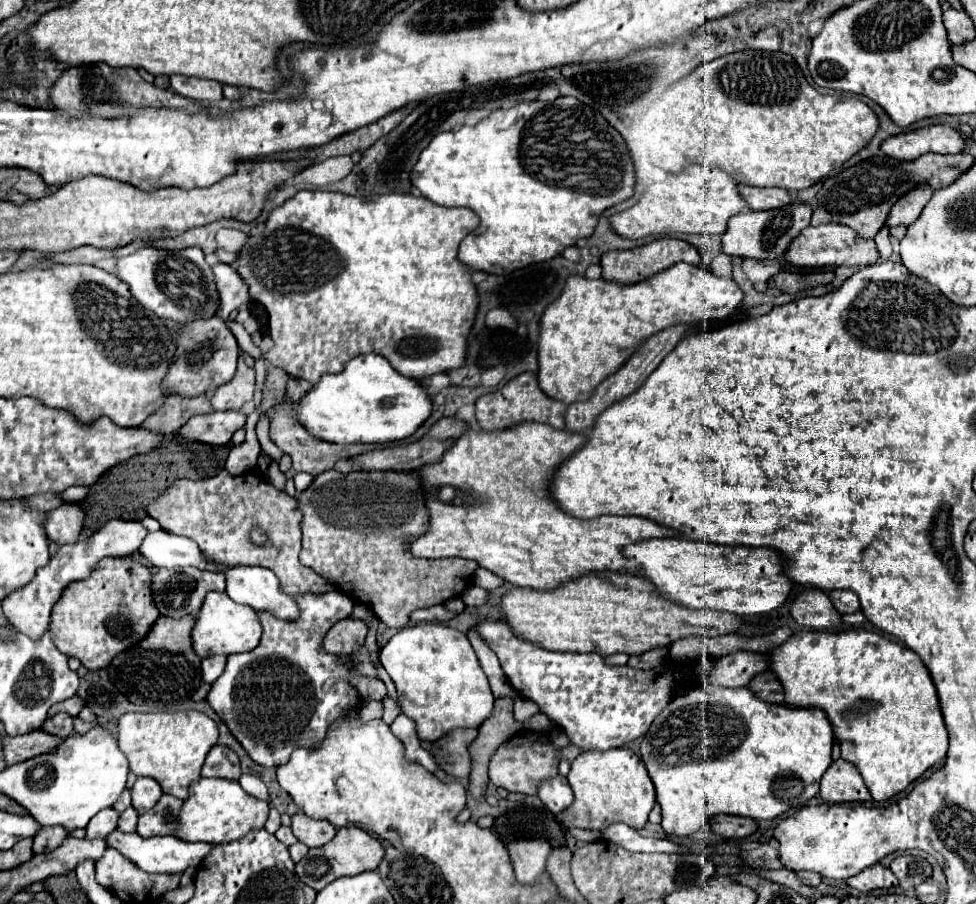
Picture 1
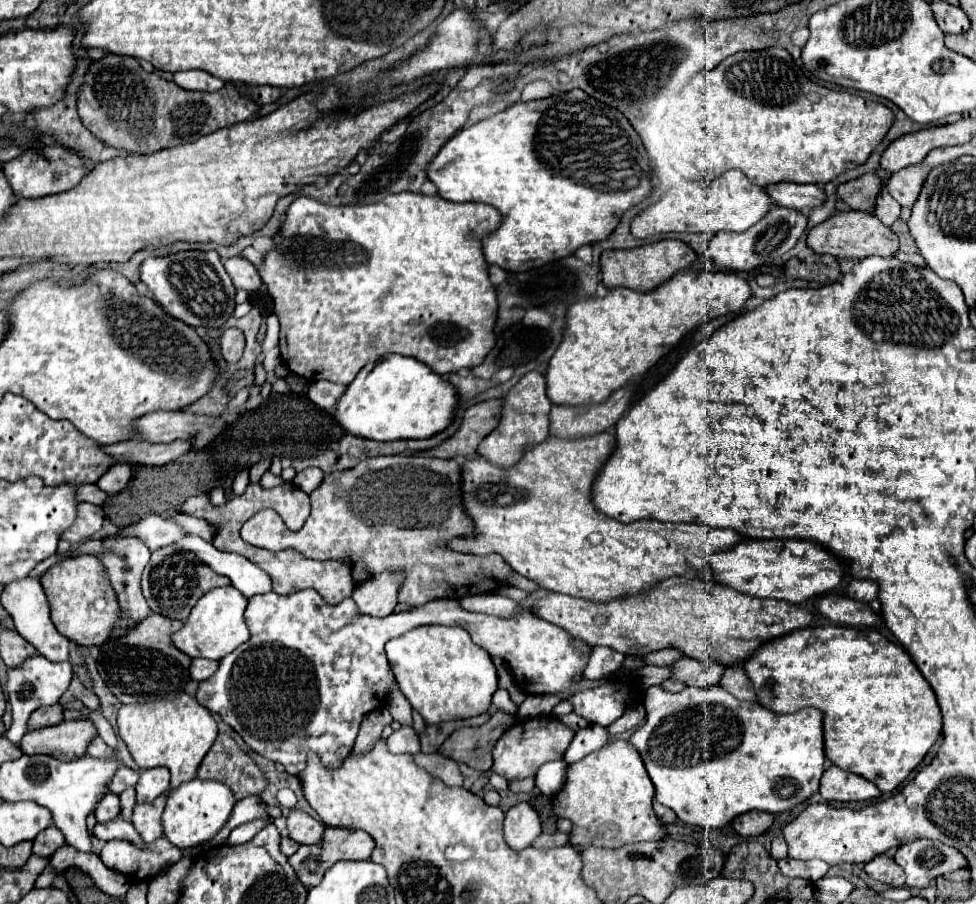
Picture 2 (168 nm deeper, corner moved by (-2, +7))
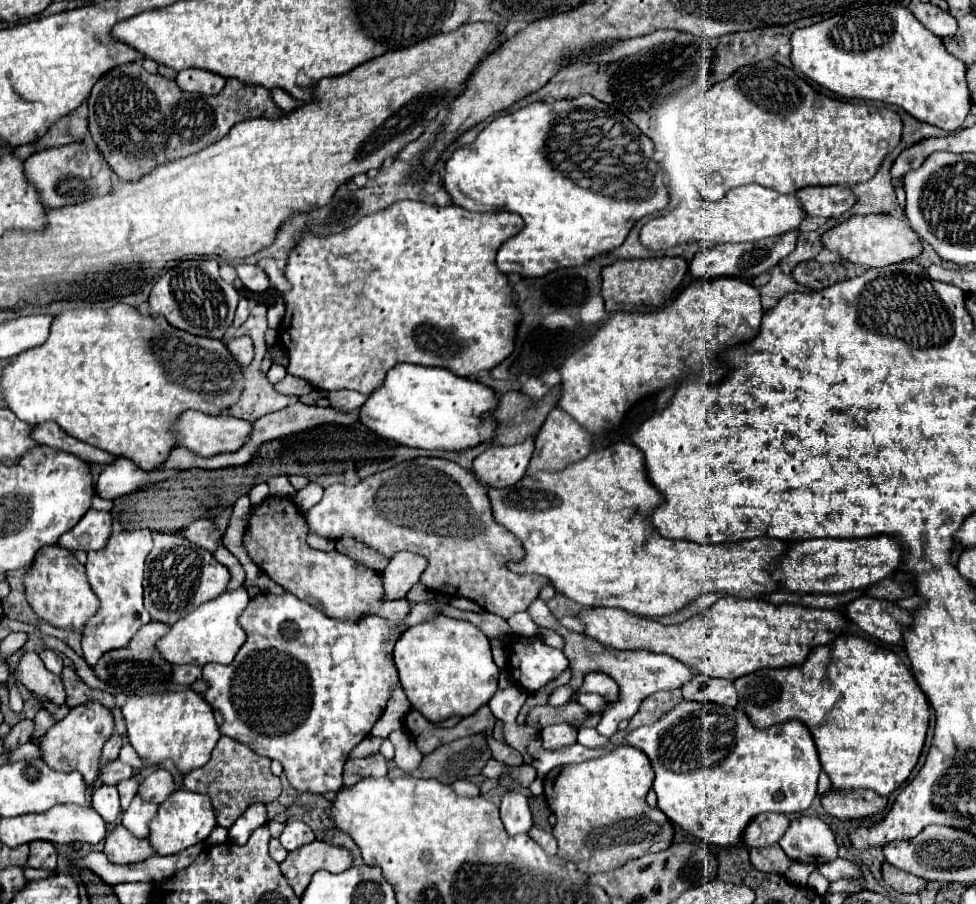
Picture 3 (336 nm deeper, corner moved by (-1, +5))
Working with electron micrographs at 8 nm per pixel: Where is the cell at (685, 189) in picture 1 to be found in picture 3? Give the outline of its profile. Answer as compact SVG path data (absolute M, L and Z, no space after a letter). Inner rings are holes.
M748 184L730 190L720 202L708 202L704 198L680 202L672 212L646 222L640 232L640 242L650 250L664 250L700 240L708 240L712 244L756 242L798 230L804 218L806 212L796 196L784 196L760 184Z

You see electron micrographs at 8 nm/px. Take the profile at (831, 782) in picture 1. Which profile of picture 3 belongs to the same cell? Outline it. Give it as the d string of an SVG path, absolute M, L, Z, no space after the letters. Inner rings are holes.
M852 790L852 792L828 792L822 796L822 806L828 814L846 820L856 822L870 818L886 808L888 798L878 796L870 790Z

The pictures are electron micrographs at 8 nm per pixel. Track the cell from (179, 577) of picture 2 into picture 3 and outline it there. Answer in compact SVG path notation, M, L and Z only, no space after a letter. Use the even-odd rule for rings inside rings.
M154 534L154 550L146 560L146 588L144 606L154 622L174 624L176 620L190 614L200 604L214 600L222 594L230 582L230 572L222 566L212 552L198 548L194 544L178 546L186 542L178 534Z

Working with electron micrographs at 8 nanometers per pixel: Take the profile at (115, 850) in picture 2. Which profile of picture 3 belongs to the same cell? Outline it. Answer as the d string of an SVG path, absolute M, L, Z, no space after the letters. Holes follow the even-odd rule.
M116 824L116 828L106 836L104 854L112 864L134 864L154 856L154 850L146 838L136 838L122 824Z

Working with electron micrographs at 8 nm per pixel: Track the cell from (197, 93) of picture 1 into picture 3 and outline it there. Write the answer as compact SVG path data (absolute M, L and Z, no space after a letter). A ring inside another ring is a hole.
M180 70L176 76L176 82L186 92L198 92L198 94L218 94L226 78L208 70Z

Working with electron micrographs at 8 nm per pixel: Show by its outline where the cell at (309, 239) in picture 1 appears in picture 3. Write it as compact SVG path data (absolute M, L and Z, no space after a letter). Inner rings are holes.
M402 200L392 204L390 208L370 214L362 218L358 224L352 228L332 234L326 238L318 238L312 234L304 234L302 240L296 244L296 248L290 252L288 264L286 264L286 278L292 284L292 290L282 294L284 304L286 304L286 314L284 320L278 328L282 344L288 348L288 372L292 376L308 380L314 388L318 390L358 390L364 394L370 394L382 380L386 378L388 368L394 368L396 364L410 362L410 364L420 364L420 366L440 366L446 370L452 370L458 376L472 376L482 370L492 370L498 366L502 360L506 360L514 352L514 342L516 342L516 330L522 320L522 314L512 300L512 286L496 266L496 252L500 244L504 244L508 238L516 236L524 228L524 220L518 214L512 212L470 212L460 206L430 206L424 202L412 202L412 200Z

